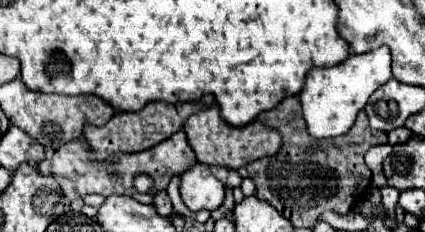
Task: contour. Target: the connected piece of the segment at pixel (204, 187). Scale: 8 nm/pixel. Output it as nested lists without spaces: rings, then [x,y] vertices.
[[[196,163],[182,173],[180,195],[192,213],[200,209],[214,211],[224,203],[224,185],[204,165]]]

